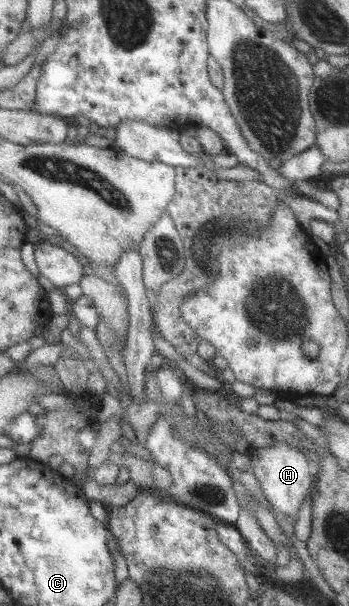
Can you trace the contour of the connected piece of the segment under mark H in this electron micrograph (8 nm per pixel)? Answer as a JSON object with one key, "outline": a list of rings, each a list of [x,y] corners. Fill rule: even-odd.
{"outline":[[[276,443],[250,452],[250,471],[256,475],[265,499],[277,513],[287,519],[297,519],[313,484],[313,467],[305,454],[294,445]]]}

